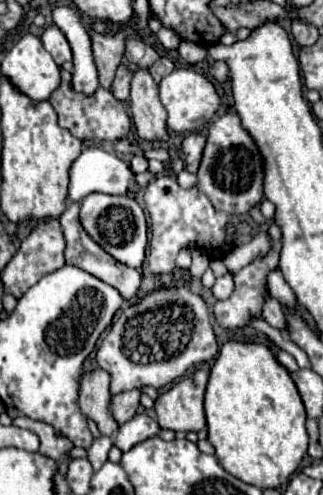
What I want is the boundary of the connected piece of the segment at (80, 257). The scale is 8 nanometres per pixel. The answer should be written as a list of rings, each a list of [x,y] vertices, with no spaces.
[[[71,203],[71,205],[67,207],[67,211],[59,217],[59,221],[61,221],[63,233],[65,233],[65,241],[67,241],[67,249],[65,249],[67,265],[75,265],[75,267],[79,267],[79,269],[83,269],[83,271],[95,275],[97,279],[105,281],[107,285],[115,287],[125,301],[135,299],[135,295],[137,295],[137,291],[139,291],[139,287],[141,287],[141,271],[131,269],[131,267],[119,263],[119,261],[115,261],[109,253],[105,253],[105,251],[85,233],[85,229],[83,229],[81,223],[79,223],[79,205],[77,205],[77,203]]]

